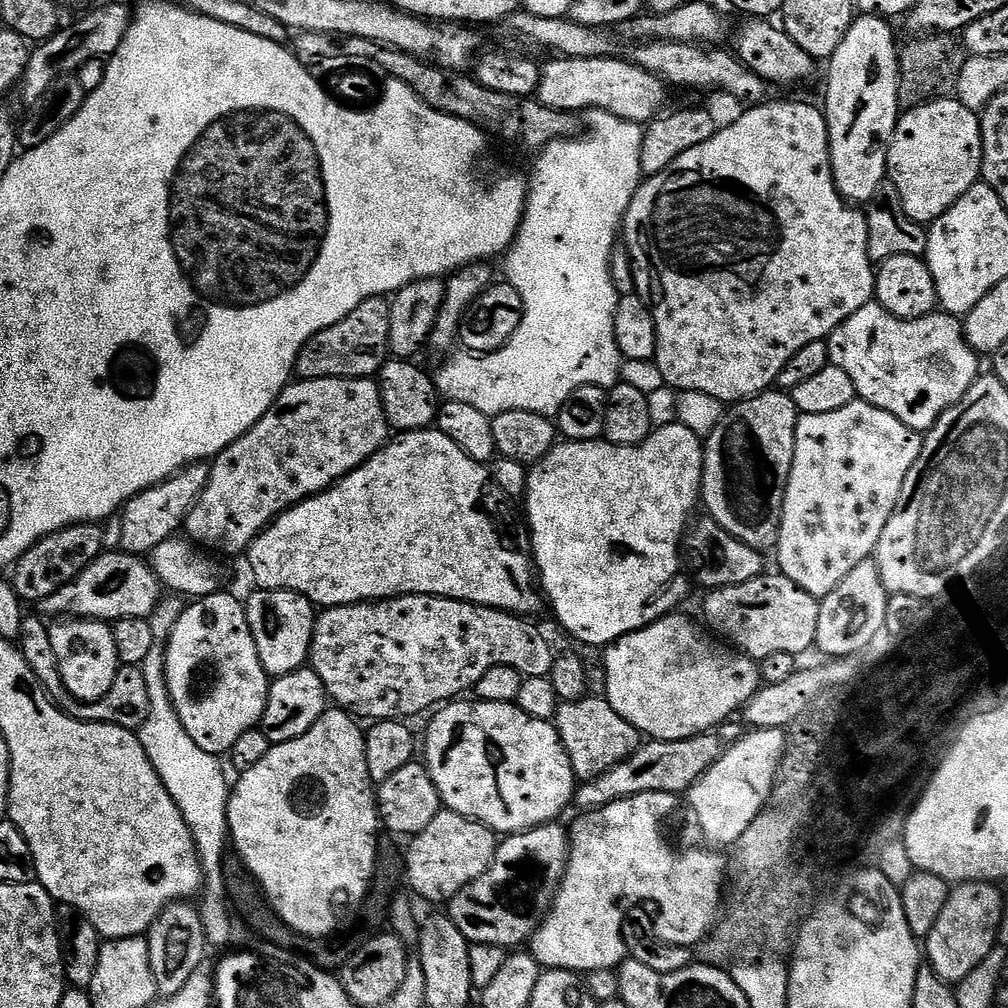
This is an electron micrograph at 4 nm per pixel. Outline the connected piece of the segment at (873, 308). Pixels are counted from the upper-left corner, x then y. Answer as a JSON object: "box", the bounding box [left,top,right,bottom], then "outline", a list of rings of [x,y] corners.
{"box":[827,302,982,434],"outline":[[[873,302],[846,318],[827,342],[830,363],[850,374],[859,399],[894,414],[921,434],[965,396],[982,372],[978,354],[964,336],[963,323],[947,314],[903,320]]]}

